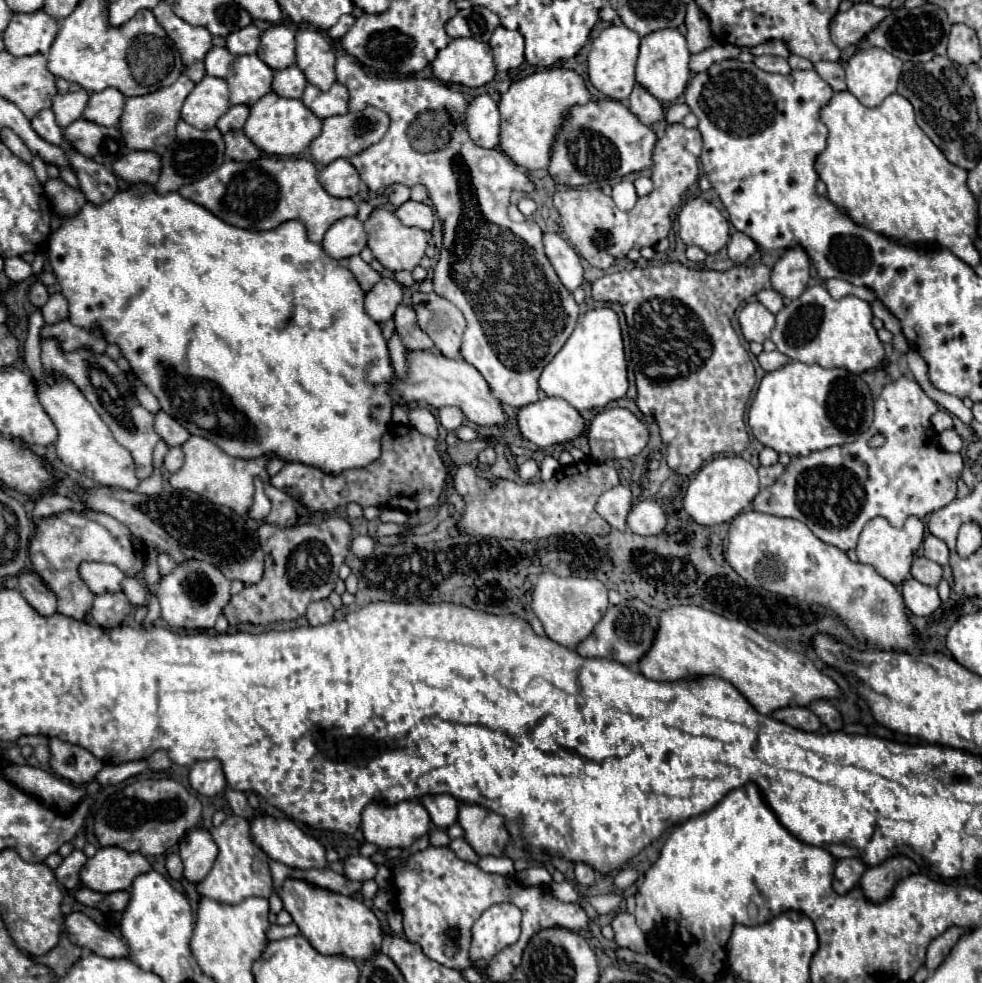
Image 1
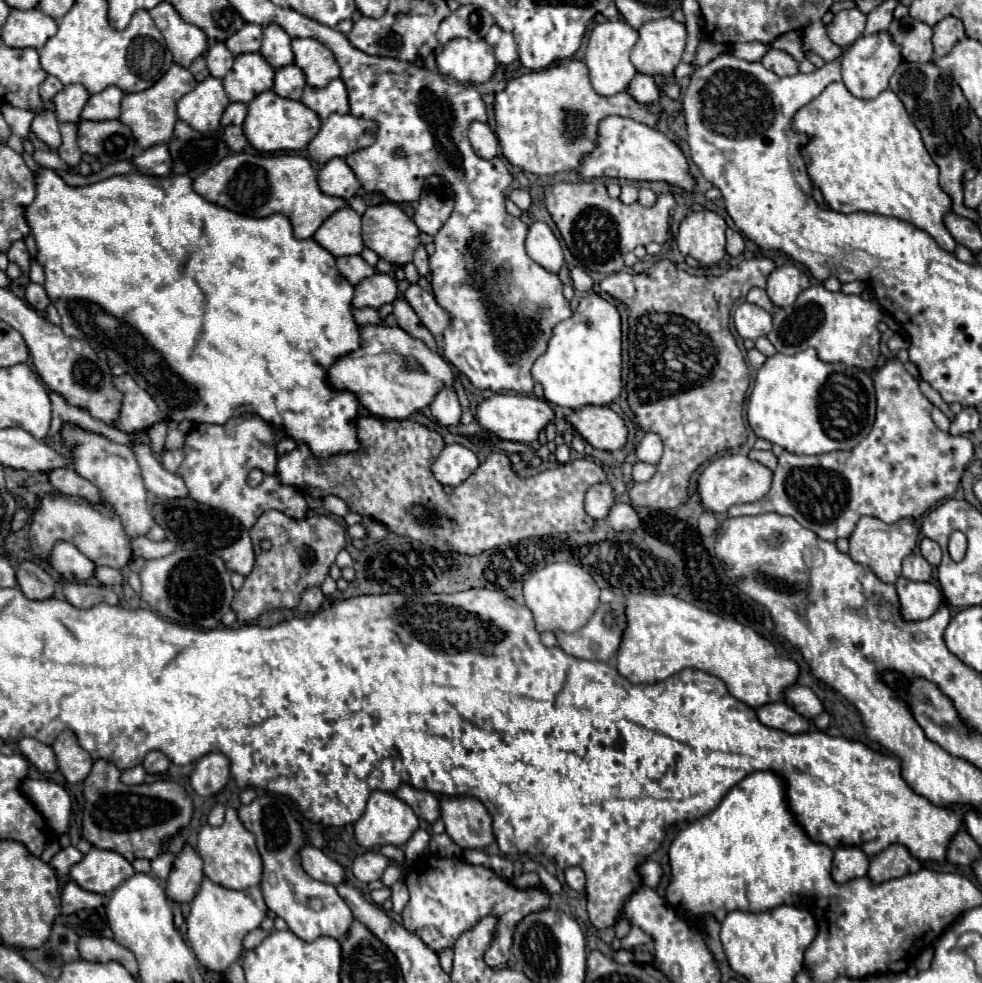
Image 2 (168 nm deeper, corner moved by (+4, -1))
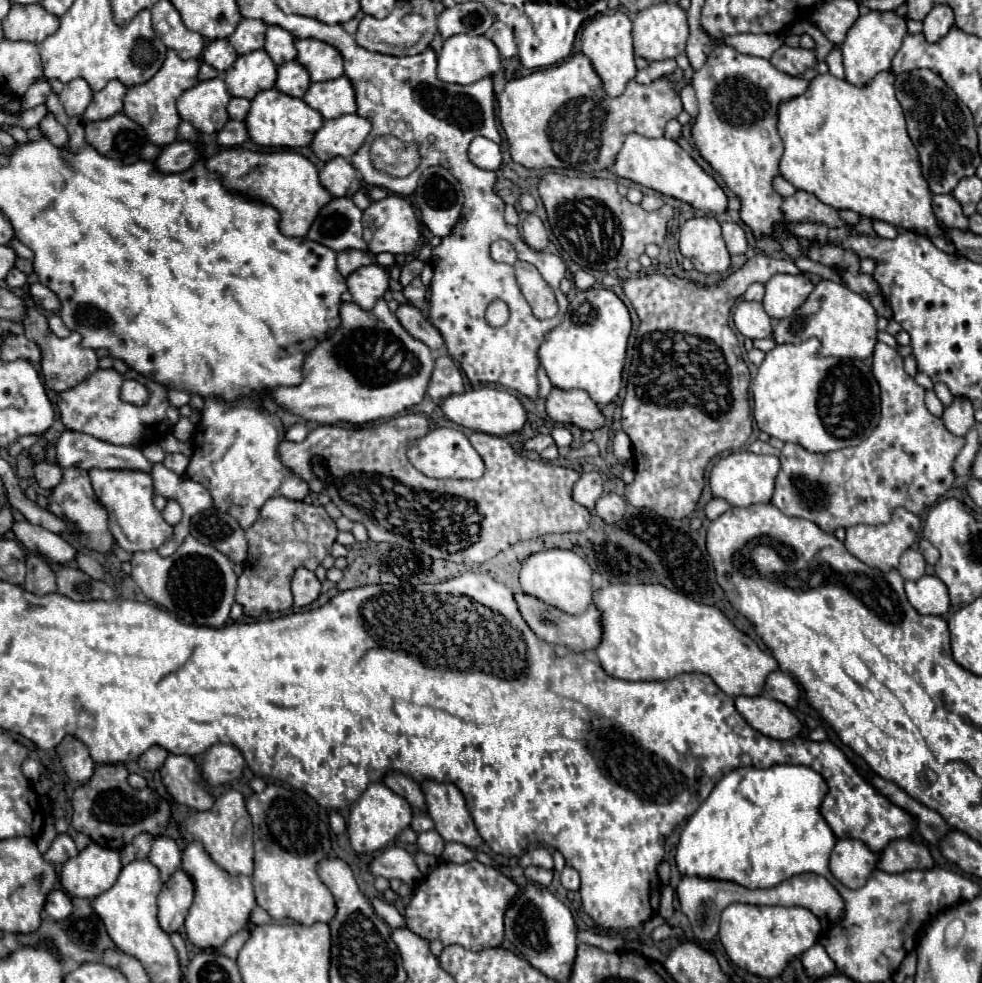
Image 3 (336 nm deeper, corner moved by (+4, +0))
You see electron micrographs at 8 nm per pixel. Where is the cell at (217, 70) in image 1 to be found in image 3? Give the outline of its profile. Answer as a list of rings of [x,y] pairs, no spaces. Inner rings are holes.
[[[221,39],[221,41],[211,41],[205,49],[203,49],[203,55],[201,59],[215,67],[219,73],[225,73],[233,61],[237,59],[237,51],[231,47],[231,43],[227,39]]]

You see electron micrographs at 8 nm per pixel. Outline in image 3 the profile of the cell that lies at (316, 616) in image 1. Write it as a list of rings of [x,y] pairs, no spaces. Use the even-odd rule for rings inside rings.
[[[305,567],[295,571],[295,575],[291,579],[291,593],[293,593],[295,607],[303,607],[303,605],[313,603],[319,597],[319,591],[321,591],[321,583],[313,571],[309,571]]]

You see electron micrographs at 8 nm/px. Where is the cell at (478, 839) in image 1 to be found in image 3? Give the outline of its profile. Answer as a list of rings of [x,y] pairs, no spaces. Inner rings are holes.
[[[425,779],[421,783],[421,791],[425,795],[427,813],[431,815],[437,833],[445,841],[463,843],[469,849],[477,849],[483,841],[469,817],[465,799],[461,791],[453,783],[437,783],[433,779]]]

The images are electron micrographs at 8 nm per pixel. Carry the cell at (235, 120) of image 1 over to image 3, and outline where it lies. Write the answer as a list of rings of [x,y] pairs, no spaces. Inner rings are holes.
[[[233,97],[227,105],[227,113],[231,119],[245,119],[245,115],[249,113],[249,107],[251,107],[249,99],[235,99]]]

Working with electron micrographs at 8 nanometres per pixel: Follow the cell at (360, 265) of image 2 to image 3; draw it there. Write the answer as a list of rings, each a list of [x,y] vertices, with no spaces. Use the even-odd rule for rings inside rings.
[[[347,249],[337,253],[337,269],[343,277],[347,277],[349,273],[353,273],[355,269],[363,267],[363,265],[371,265],[373,259],[369,253],[365,251],[357,251],[357,249]]]

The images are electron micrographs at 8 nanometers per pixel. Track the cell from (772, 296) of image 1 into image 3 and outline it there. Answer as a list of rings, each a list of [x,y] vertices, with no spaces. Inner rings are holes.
[[[753,283],[753,285],[745,291],[743,299],[745,299],[745,301],[761,301],[763,295],[765,295],[765,285],[761,285],[761,283]]]

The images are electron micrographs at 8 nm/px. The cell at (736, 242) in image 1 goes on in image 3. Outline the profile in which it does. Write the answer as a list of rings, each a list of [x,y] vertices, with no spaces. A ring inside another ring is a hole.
[[[721,223],[723,229],[723,239],[731,255],[743,255],[747,251],[747,239],[745,231],[737,223]]]

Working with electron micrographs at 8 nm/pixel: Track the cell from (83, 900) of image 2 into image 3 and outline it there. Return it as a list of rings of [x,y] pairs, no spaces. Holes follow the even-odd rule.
[[[51,891],[45,901],[45,913],[55,921],[65,919],[71,913],[71,901],[69,901],[67,893],[65,891]]]

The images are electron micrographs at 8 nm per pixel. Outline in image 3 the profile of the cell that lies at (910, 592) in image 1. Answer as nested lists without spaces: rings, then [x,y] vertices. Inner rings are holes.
[[[923,575],[917,581],[905,581],[909,603],[923,615],[945,615],[949,611],[949,593],[937,575]]]

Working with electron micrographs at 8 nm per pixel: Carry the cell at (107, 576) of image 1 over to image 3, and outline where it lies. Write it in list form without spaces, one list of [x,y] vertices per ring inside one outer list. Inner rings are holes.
[[[13,521],[11,531],[15,537],[33,553],[41,553],[51,563],[69,563],[77,551],[57,533],[49,533],[47,529],[41,529],[39,525],[33,525],[29,521]]]

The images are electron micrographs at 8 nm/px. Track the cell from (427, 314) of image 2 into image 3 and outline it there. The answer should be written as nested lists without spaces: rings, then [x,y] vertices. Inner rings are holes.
[[[415,277],[407,287],[403,287],[405,299],[407,299],[411,305],[419,307],[419,309],[425,307],[425,291],[427,291],[427,289],[425,289],[425,285],[421,283],[419,277]]]

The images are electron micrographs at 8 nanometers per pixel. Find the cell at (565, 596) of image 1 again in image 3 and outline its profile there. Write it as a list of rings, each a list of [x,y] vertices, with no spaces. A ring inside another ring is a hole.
[[[547,549],[529,555],[521,563],[519,571],[521,589],[533,597],[541,597],[541,601],[549,601],[549,605],[565,611],[565,613],[583,613],[591,603],[591,567],[583,557],[569,549]]]

